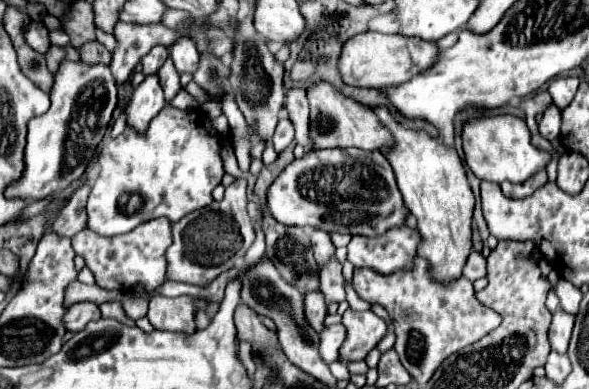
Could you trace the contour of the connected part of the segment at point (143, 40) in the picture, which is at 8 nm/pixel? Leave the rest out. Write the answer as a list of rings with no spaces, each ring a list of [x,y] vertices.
[[[119,21],[115,27],[115,37],[119,41],[119,47],[113,53],[113,61],[109,69],[117,85],[123,85],[129,81],[141,57],[145,57],[155,45],[171,45],[177,39],[177,31],[161,23],[135,25],[135,23]]]

